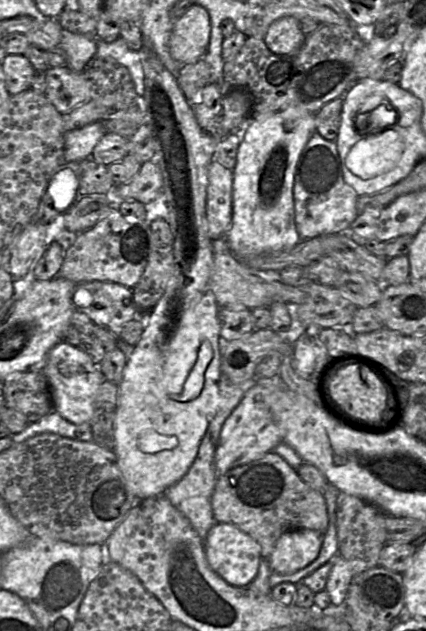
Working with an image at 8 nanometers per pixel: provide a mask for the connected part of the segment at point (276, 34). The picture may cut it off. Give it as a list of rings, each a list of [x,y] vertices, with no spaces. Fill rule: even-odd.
[[[286,16],[269,26],[263,40],[267,48],[275,54],[292,54],[304,43],[305,34],[297,18]]]

